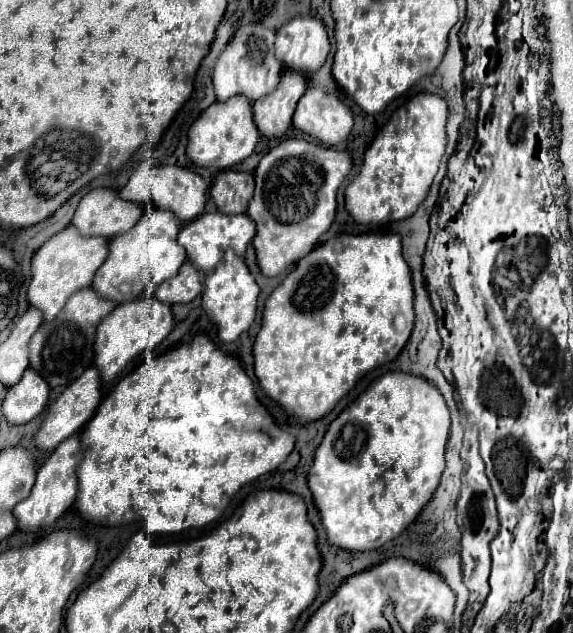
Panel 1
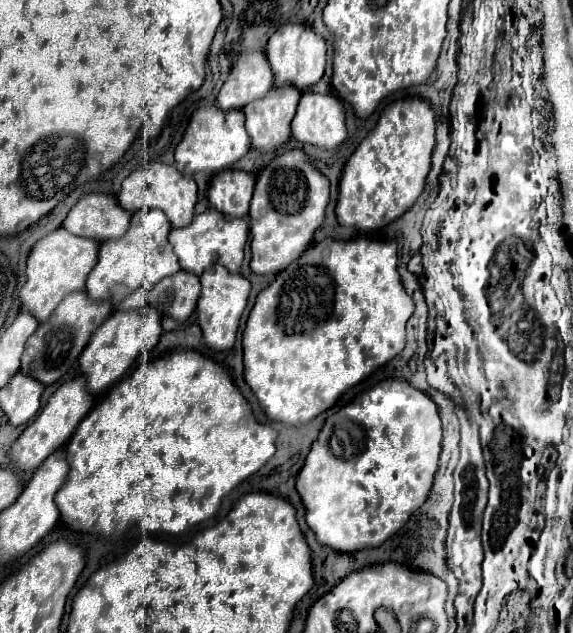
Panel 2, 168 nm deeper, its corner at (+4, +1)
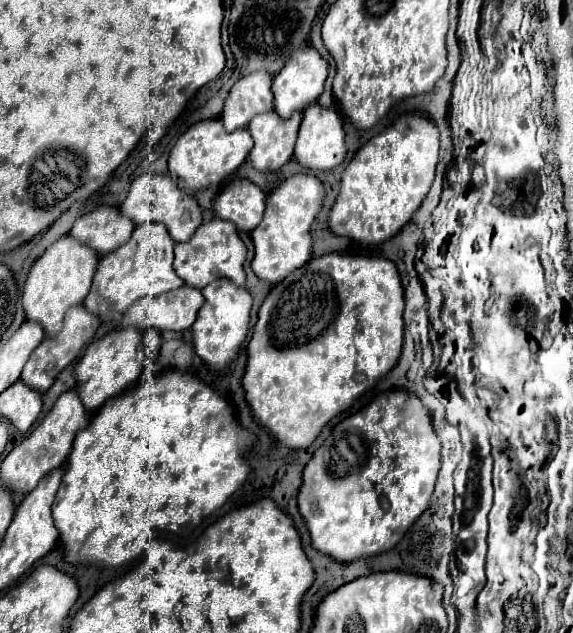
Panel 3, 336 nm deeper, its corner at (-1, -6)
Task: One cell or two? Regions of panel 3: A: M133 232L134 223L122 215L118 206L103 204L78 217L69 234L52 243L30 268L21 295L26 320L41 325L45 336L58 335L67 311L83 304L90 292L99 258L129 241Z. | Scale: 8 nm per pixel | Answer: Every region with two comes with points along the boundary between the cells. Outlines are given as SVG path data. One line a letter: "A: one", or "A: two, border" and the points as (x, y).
A: two, border (68, 234), (84, 245), (87, 245), (99, 257)

